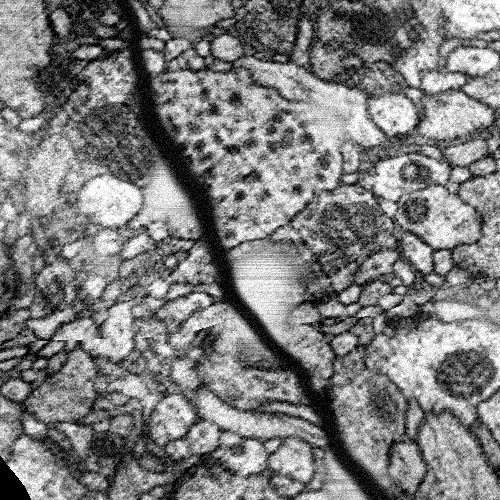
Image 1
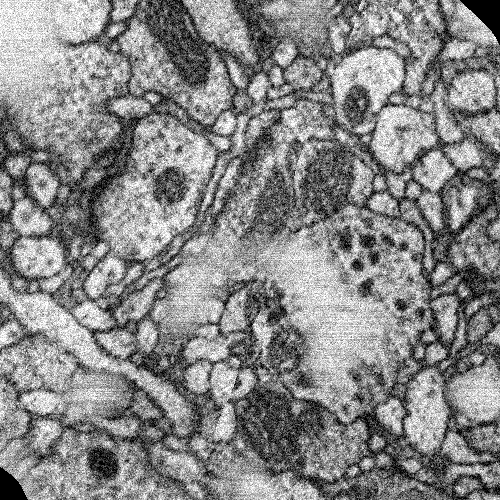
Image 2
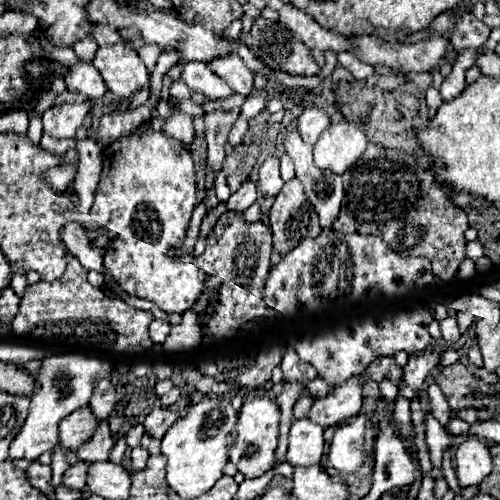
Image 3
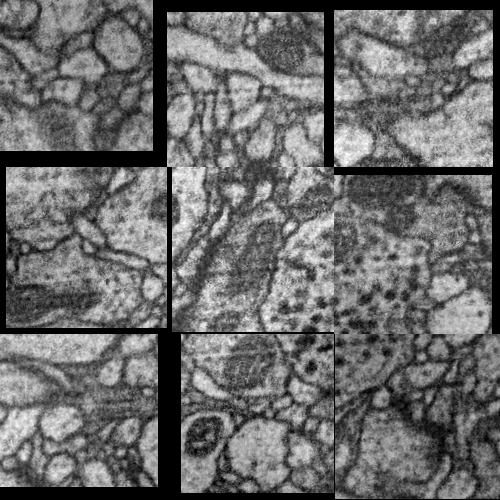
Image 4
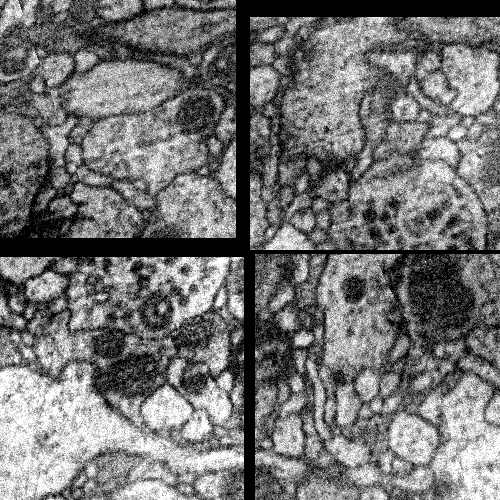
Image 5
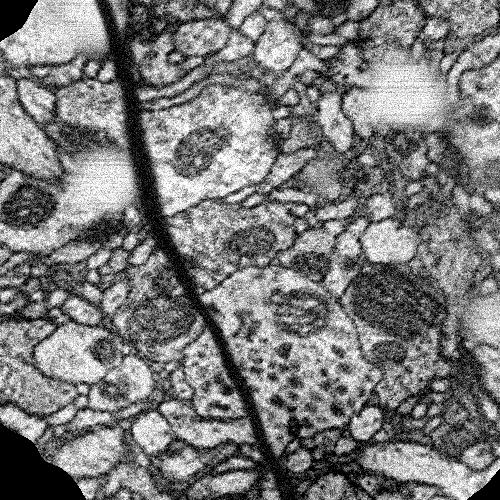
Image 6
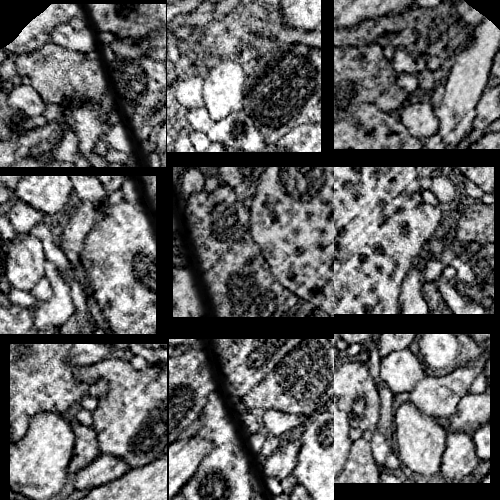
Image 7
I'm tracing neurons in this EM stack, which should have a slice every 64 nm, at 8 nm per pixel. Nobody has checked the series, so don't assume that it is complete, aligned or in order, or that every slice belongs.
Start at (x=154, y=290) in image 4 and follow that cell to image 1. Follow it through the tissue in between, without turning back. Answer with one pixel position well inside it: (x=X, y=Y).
(x=343, y=343)

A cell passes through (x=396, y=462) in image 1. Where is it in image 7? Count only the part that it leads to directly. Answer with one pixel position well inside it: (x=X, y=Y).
(x=107, y=468)

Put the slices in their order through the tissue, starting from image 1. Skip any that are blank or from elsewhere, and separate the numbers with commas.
1, 6, 7, 3, 2, 4, 5

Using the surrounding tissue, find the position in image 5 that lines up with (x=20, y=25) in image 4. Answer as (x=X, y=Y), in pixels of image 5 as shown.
(x=499, y=400)

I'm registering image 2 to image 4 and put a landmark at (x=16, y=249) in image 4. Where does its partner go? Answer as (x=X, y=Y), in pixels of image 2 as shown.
(x=113, y=41)

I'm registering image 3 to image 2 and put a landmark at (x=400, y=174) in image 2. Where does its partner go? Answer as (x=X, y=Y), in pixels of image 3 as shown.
(x=285, y=408)

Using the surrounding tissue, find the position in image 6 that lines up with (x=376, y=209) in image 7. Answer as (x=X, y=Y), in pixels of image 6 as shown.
(x=274, y=399)

